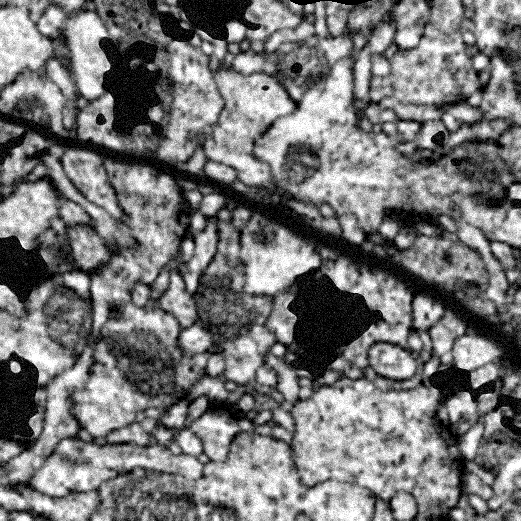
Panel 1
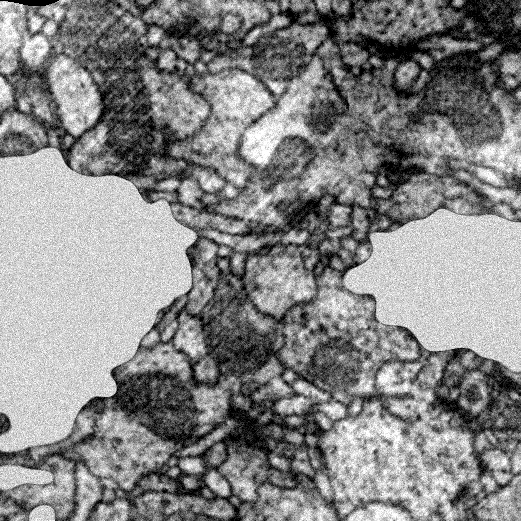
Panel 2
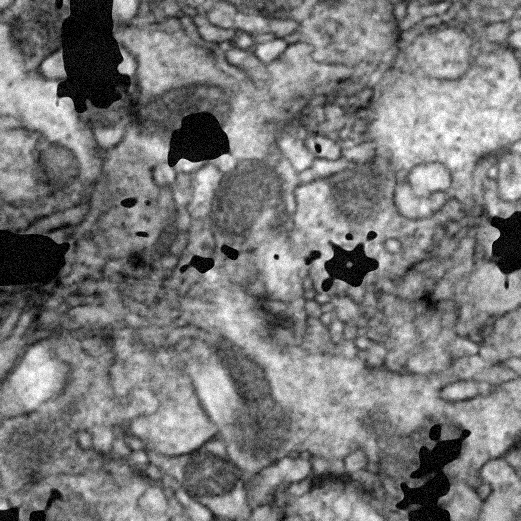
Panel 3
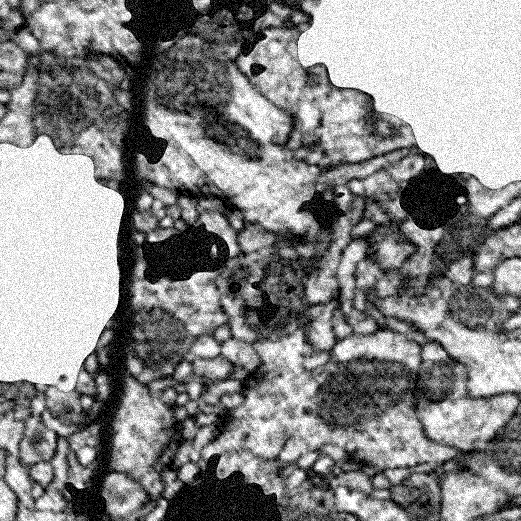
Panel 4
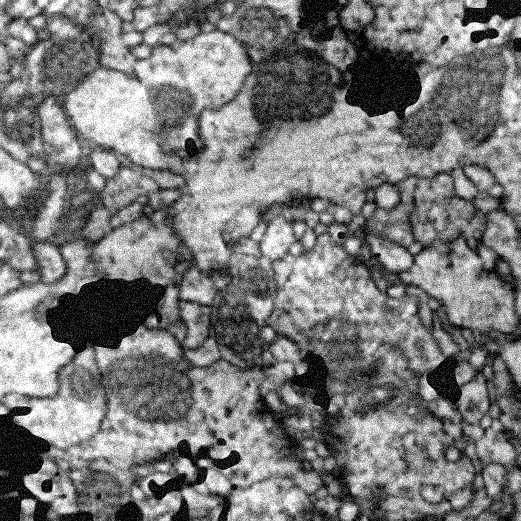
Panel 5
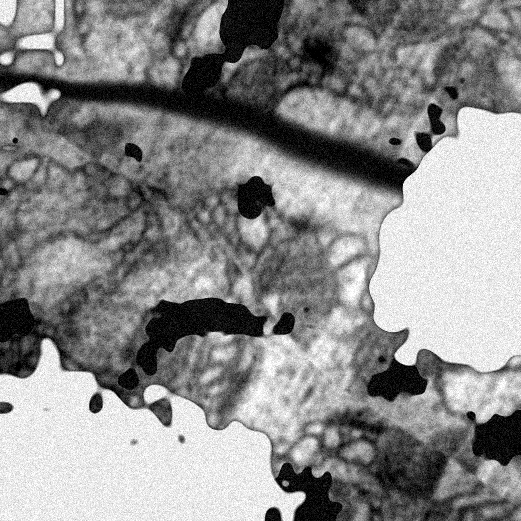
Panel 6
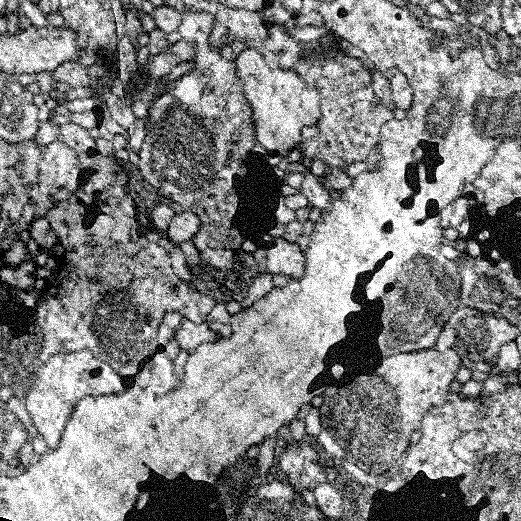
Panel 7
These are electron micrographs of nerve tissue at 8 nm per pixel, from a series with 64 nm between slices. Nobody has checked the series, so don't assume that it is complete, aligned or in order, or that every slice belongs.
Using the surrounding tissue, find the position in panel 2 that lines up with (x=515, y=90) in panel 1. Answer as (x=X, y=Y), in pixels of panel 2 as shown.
(x=486, y=17)

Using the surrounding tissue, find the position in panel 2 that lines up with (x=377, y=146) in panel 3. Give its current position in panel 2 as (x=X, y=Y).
(x=345, y=422)

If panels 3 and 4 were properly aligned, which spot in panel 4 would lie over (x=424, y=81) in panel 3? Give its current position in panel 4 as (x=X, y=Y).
(x=133, y=460)

